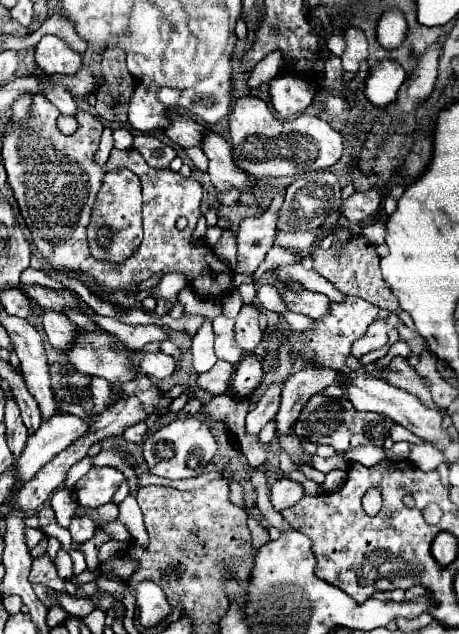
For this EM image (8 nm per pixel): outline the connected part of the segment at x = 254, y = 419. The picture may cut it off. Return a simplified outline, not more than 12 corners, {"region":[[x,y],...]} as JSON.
{"region":[[272,383],[246,415],[246,433],[258,435],[274,419],[280,385]]}

